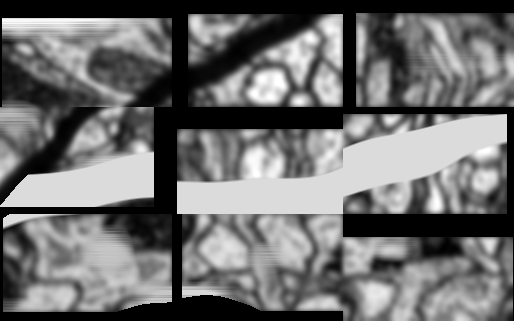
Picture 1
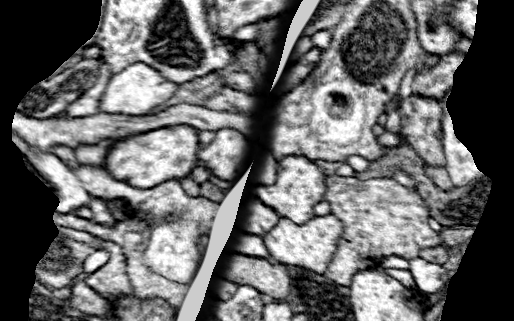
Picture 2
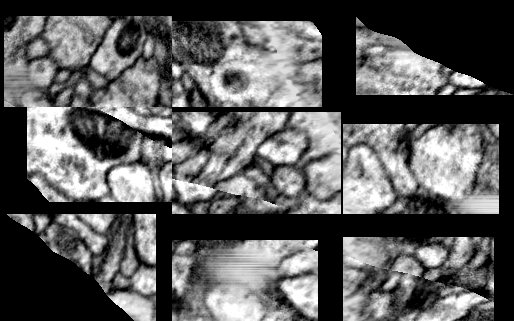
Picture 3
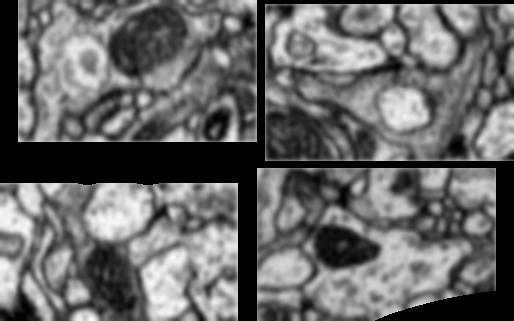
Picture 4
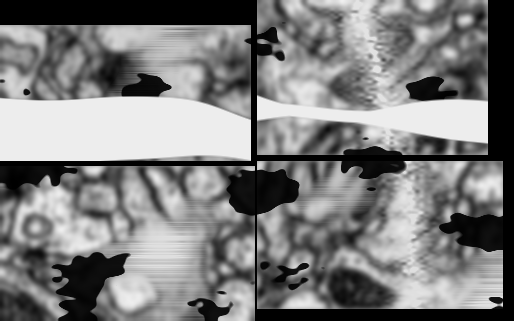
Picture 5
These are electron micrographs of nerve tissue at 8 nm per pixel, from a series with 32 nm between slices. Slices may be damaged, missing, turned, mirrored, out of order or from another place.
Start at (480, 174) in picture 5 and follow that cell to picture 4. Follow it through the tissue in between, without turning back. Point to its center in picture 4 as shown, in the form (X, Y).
(475, 185)

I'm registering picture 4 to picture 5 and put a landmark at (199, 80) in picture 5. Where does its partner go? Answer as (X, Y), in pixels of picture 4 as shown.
(182, 268)

